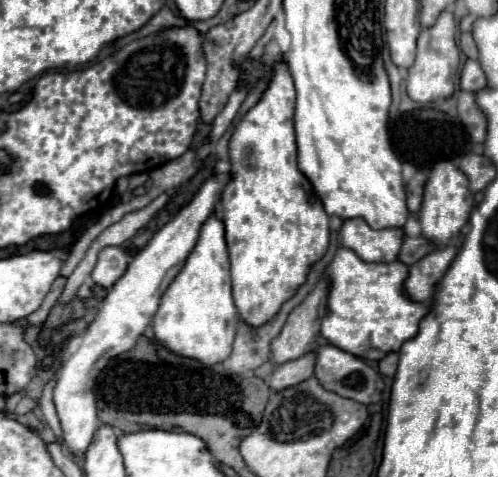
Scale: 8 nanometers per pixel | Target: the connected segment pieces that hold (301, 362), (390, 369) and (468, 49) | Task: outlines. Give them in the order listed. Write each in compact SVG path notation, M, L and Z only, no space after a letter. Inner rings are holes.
M308 352L302 358L298 358L296 362L286 362L284 366L278 366L268 380L270 390L282 392L290 386L296 386L296 384L308 380L314 374L314 362L316 362L316 356L312 352Z
M392 352L392 354L384 356L384 358L378 362L378 368L380 368L380 372L382 372L384 376L394 376L394 372L396 372L396 362L398 362L398 354Z
M462 32L460 48L468 58L478 58L478 50L476 50L476 44L474 44L474 38L472 38L470 32Z

